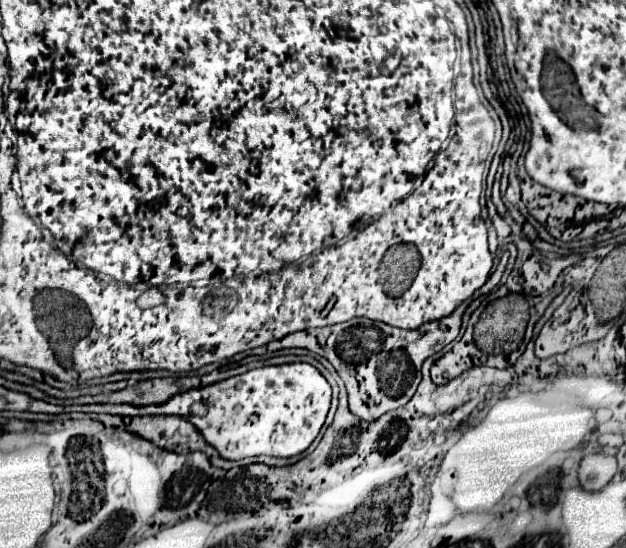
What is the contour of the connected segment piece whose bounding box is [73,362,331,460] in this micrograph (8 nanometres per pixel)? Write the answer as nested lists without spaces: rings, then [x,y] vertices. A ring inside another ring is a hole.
[[[283,364],[283,366],[263,366],[251,372],[245,372],[241,376],[205,386],[205,388],[197,388],[197,390],[189,390],[185,394],[177,394],[173,396],[169,402],[165,404],[151,404],[151,406],[131,406],[131,404],[109,404],[109,406],[73,406],[73,412],[97,412],[97,414],[121,414],[121,416],[181,416],[187,418],[205,438],[207,444],[211,444],[221,458],[225,460],[243,460],[247,456],[277,456],[277,458],[289,458],[289,456],[297,456],[301,452],[305,452],[311,442],[317,438],[321,426],[325,424],[327,412],[331,406],[331,386],[329,382],[321,376],[321,372],[317,368],[313,368],[311,364]],[[213,398],[221,398],[227,404],[233,402],[233,406],[207,406],[207,414],[205,416],[191,416],[189,408],[195,402],[213,402]]]

